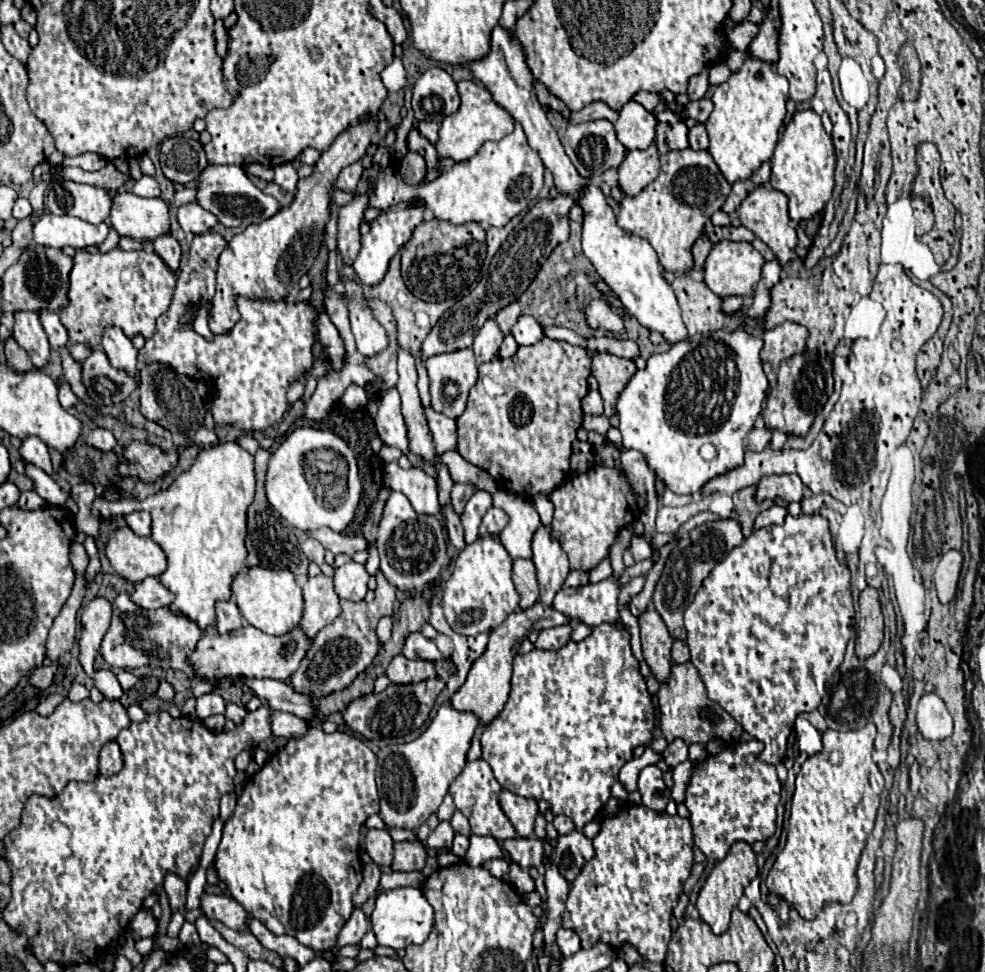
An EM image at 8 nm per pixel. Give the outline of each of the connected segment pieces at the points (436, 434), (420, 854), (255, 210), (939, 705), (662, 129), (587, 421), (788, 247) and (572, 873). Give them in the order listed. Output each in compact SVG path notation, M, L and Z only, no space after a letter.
M425 408L425 420L429 424L433 444L437 444L437 452L443 454L447 450L457 450L457 424L453 418L447 418L433 408Z
M421 840L413 842L395 842L395 858L391 868L395 872L411 872L411 870L423 870L427 860L427 850Z
M207 164L205 166L205 172L201 172L201 176L197 178L197 198L195 202L213 212L219 222L223 226L229 226L229 228L235 228L235 226L247 226L247 224L259 224L267 218L271 218L281 206L279 202L261 192L247 176L245 168L241 166L229 166L229 164Z
M923 694L917 704L917 726L927 740L943 740L953 734L953 718L937 694Z
M677 120L673 124L669 122L659 122L657 124L657 138L655 138L655 144L657 144L657 150L661 154L669 152L669 150L683 150L683 148L689 148L689 142L687 142L687 124L683 120Z
M583 414L583 422L581 422L581 426L585 428L585 430L595 430L595 432L599 432L599 434L603 434L605 436L605 432L609 430L609 418L607 416L589 416L589 414Z
M757 186L753 188L753 192L749 192L739 208L737 208L739 220L745 228L749 228L759 240L763 240L773 252L775 256L781 260L781 264L787 264L791 260L795 260L795 246L797 246L797 234L795 228L789 226L789 214L787 214L787 196L783 192L777 192L775 188L767 188L767 186Z
M573 830L573 832L557 838L553 862L559 868L561 876L565 876L567 882L573 882L579 876L583 864L587 860L591 860L593 854L595 854L595 850L593 850L591 840L585 838L581 832Z

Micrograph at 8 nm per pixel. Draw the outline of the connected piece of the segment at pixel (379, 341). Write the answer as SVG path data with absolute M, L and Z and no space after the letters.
M343 282L343 284L347 290L345 298L349 300L347 308L349 308L349 320L351 320L351 330L355 334L357 350L363 356L373 356L387 346L385 330L367 308L361 286L357 282Z

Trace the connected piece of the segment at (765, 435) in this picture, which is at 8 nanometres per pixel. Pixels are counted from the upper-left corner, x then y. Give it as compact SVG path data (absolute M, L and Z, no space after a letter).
M753 428L747 438L745 438L745 444L749 450L755 450L755 452L761 452L771 440L771 430L769 428Z

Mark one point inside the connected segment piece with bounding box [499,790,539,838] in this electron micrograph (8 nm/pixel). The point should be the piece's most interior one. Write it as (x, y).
(522, 812)

